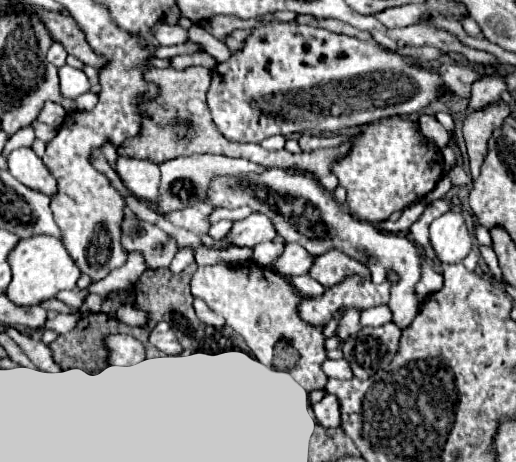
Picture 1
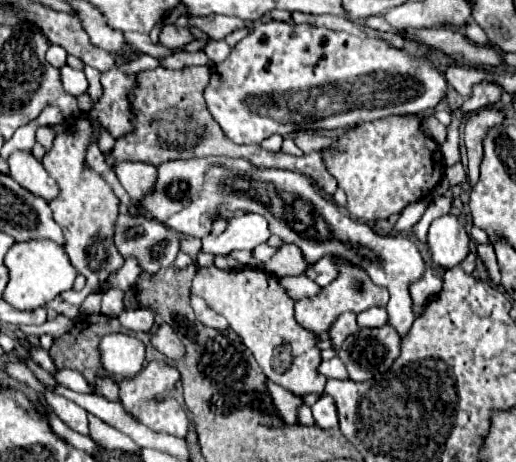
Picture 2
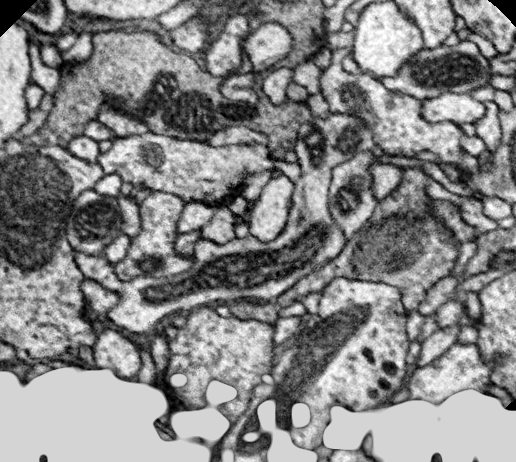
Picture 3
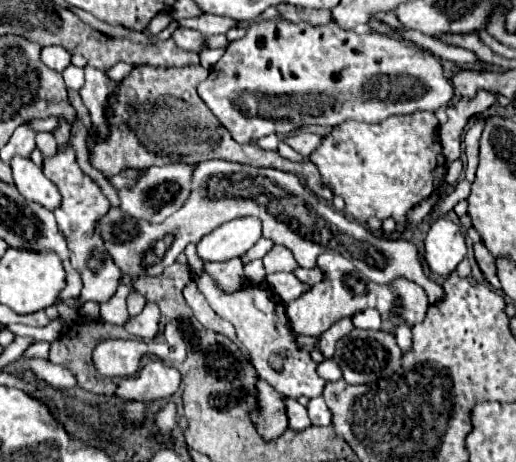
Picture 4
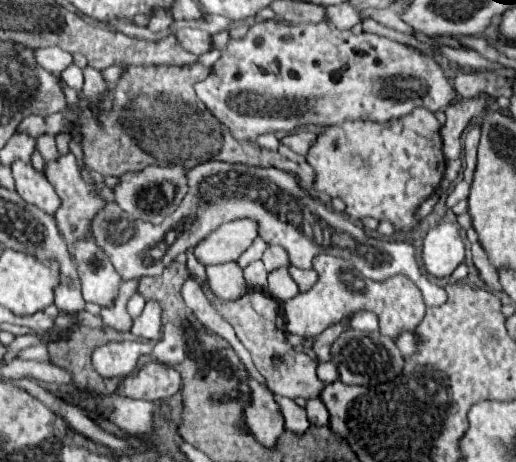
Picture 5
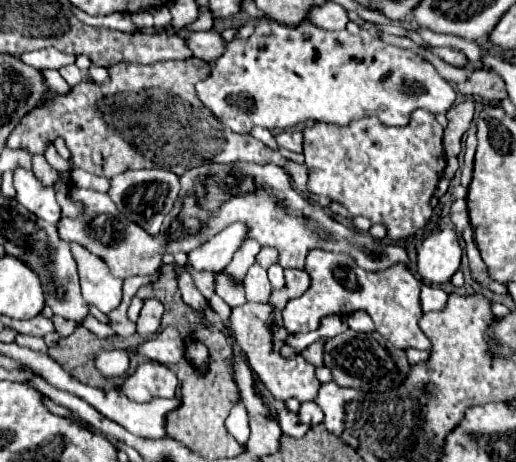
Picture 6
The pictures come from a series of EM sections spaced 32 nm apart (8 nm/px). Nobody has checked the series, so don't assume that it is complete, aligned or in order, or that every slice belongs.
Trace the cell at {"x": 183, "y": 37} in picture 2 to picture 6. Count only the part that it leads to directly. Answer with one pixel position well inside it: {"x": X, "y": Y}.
{"x": 208, "y": 46}

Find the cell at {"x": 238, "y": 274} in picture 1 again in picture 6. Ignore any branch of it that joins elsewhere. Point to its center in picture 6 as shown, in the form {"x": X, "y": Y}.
{"x": 292, "y": 378}

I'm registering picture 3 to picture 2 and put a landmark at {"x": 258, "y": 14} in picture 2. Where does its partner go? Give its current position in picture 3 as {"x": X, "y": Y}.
{"x": 412, "y": 384}

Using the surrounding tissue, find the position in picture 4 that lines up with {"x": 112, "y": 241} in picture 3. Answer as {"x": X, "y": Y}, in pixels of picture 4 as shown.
{"x": 368, "y": 327}

